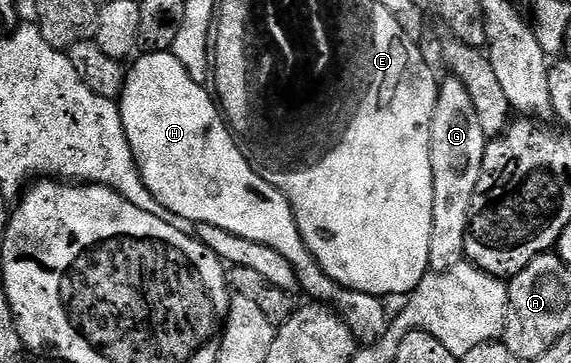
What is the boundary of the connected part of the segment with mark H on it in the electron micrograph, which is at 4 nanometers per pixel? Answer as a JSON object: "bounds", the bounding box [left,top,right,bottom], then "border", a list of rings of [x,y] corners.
{"bounds":[118,51,390,345],"border":[[[150,51],[141,54],[141,56],[141,59],[132,67],[131,65],[129,66],[129,69],[125,74],[123,93],[118,100],[118,106],[120,109],[120,116],[123,119],[123,127],[126,129],[127,141],[131,147],[131,153],[133,157],[135,157],[136,167],[139,169],[140,176],[142,177],[143,183],[146,185],[146,189],[150,189],[152,199],[162,201],[162,205],[166,205],[166,209],[170,209],[170,213],[174,213],[178,217],[185,217],[185,219],[190,220],[193,225],[197,223],[214,225],[217,226],[218,229],[227,231],[227,233],[237,235],[240,238],[245,238],[246,241],[257,242],[258,245],[268,246],[284,259],[285,264],[287,264],[289,268],[292,266],[293,269],[296,270],[296,275],[300,278],[300,283],[304,286],[305,293],[309,295],[307,297],[309,300],[325,305],[331,305],[337,312],[346,313],[348,327],[356,334],[356,338],[361,344],[371,345],[375,343],[377,339],[381,339],[390,322],[390,315],[387,315],[387,313],[384,312],[384,307],[380,304],[383,302],[381,302],[377,296],[367,295],[361,291],[350,291],[348,288],[340,286],[339,283],[334,282],[333,279],[318,265],[318,261],[310,253],[306,241],[302,241],[302,233],[298,229],[296,218],[292,212],[292,206],[288,203],[288,198],[286,198],[274,185],[267,183],[261,175],[256,174],[256,170],[248,163],[248,158],[245,157],[243,151],[241,151],[238,146],[237,136],[234,137],[231,135],[233,132],[230,130],[229,124],[226,122],[218,106],[217,100],[214,98],[213,92],[209,90],[205,84],[195,83],[190,77],[190,73],[186,73],[186,69],[182,69],[182,61],[178,61],[178,57],[174,57],[171,51]]]}

